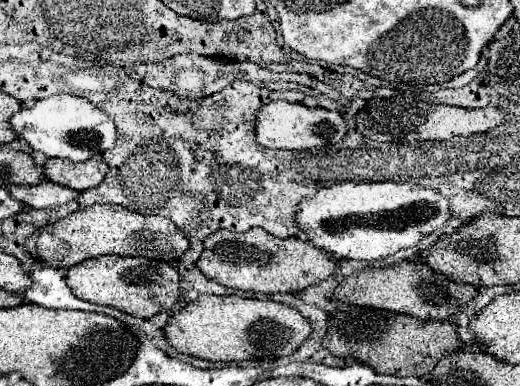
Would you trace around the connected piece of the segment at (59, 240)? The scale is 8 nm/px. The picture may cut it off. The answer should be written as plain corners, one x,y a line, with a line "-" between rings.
87,206
69,214
55,224
39,228
27,242
25,250
39,260
43,266
53,268
71,268
87,258
101,254
119,254
119,256
145,256
153,260
177,262
179,256
189,248
187,236
169,220
161,216
143,216
131,212
123,206

